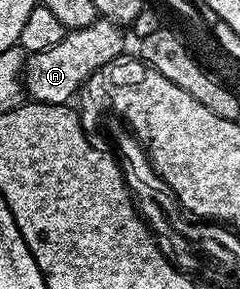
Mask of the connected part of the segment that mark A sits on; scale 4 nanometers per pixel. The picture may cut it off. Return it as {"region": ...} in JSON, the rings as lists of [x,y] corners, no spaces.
{"region":[[[96,19],[88,26],[83,28],[75,28],[67,31],[66,36],[60,42],[56,42],[56,46],[52,46],[48,50],[40,50],[33,53],[25,61],[24,69],[24,92],[31,101],[39,104],[65,104],[71,103],[70,99],[77,97],[82,91],[82,85],[96,70],[100,70],[100,66],[104,66],[108,62],[112,62],[118,56],[123,55],[126,40],[122,37],[123,29],[119,25],[114,24],[110,20]]]}

